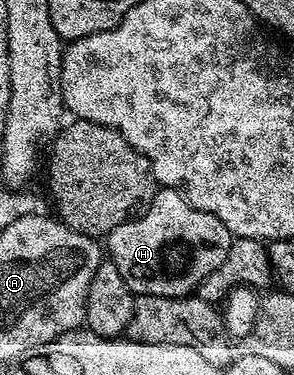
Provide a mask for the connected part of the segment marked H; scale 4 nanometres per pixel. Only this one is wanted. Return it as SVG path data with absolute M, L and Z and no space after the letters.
M161 186L146 212L109 232L107 256L138 297L191 296L211 270L219 270L234 239L219 218L191 206L176 188Z

